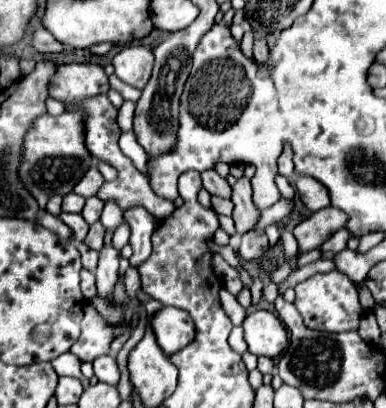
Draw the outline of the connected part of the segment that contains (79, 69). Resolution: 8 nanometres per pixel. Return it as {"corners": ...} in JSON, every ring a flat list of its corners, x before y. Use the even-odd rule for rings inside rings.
{"corners":[[57,64,57,70,49,82,47,114,61,114,63,100,79,102,87,96,105,94,109,90,107,74,97,64],[61,100,61,102,59,102]]}

